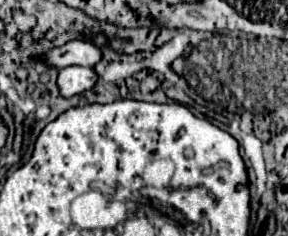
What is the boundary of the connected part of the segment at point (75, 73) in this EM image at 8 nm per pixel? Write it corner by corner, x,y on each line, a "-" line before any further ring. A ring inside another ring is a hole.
72,65
64,67
58,73
58,87
64,97
80,95
88,89
92,89
98,81
98,75
92,67
82,67
82,65

